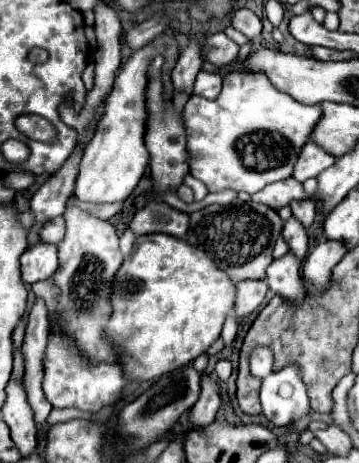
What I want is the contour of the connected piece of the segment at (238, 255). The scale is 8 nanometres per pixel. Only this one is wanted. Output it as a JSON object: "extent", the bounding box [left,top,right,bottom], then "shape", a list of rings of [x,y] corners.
{"extent":[186,199,284,317],"shape":[[[234,199],[230,205],[210,205],[196,213],[190,213],[190,229],[186,241],[194,247],[202,247],[212,261],[220,269],[224,269],[236,285],[236,315],[246,317],[250,315],[266,297],[268,285],[266,281],[246,281],[246,279],[264,279],[266,267],[272,263],[272,249],[276,239],[280,237],[284,221],[278,217],[274,209],[268,209],[260,203],[248,201],[242,203]]]}

